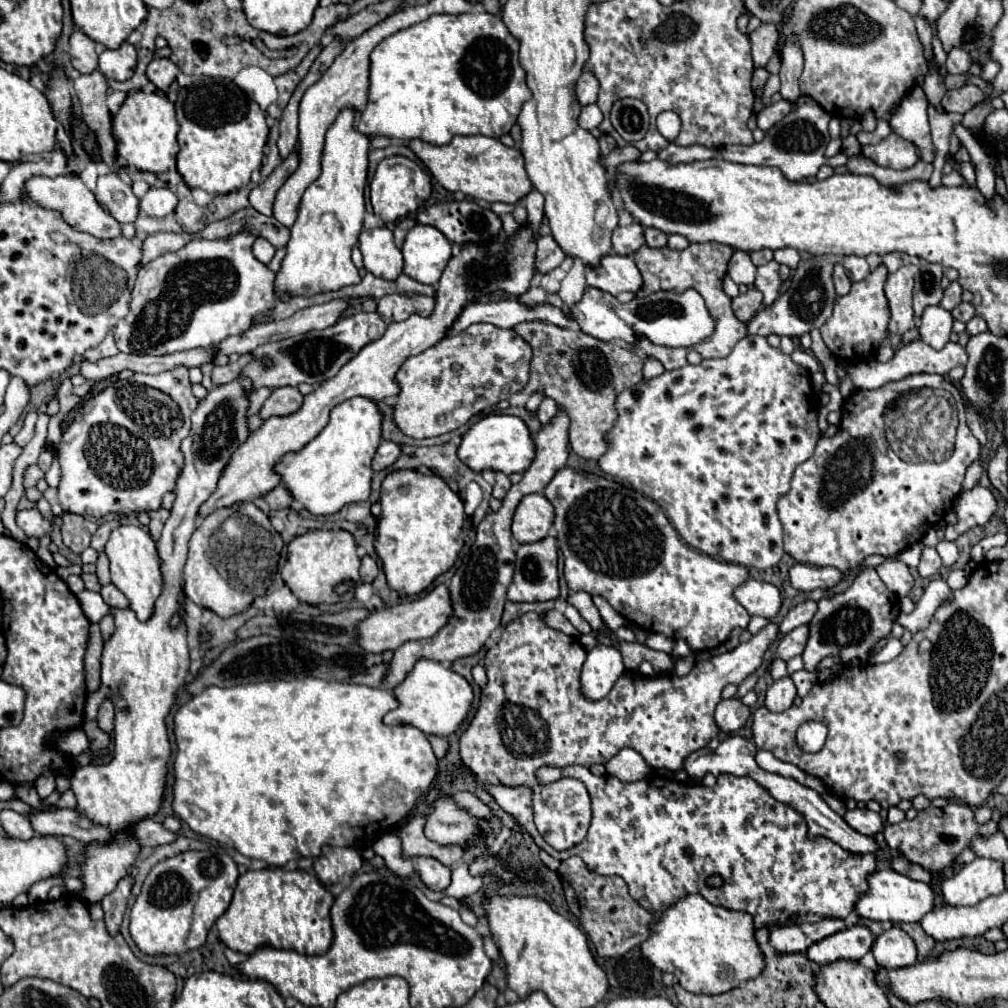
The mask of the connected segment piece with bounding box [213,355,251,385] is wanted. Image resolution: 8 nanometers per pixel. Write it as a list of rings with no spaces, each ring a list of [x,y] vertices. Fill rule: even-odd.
[[[241,355],[237,363],[229,363],[225,367],[215,367],[213,369],[213,383],[215,385],[223,385],[223,383],[233,381],[235,375],[241,371],[241,367],[245,367],[249,363],[249,359],[251,359],[251,355],[249,357],[247,355]]]

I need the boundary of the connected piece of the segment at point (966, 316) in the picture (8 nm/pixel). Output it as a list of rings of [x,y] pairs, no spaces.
[[[959,303],[951,313],[953,313],[953,317],[955,317],[957,321],[967,323],[967,321],[975,315],[975,309],[973,309],[973,305],[971,305],[971,303]]]

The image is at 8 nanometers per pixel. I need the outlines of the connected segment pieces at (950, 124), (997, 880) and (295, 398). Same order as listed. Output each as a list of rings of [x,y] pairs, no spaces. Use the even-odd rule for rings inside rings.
[[[929,105],[929,123],[931,123],[931,135],[933,135],[933,145],[937,149],[937,157],[933,161],[935,171],[929,179],[929,185],[935,187],[941,183],[941,171],[945,165],[945,153],[949,151],[949,135],[953,131],[955,125],[959,125],[963,121],[963,115],[959,113],[937,113],[931,105]]]
[[[977,857],[941,885],[943,901],[953,907],[975,905],[1003,891],[1003,865],[997,859]]]
[[[279,387],[263,403],[259,417],[261,419],[287,417],[289,413],[295,413],[297,409],[301,409],[301,401],[303,401],[303,395],[299,393],[297,387]]]

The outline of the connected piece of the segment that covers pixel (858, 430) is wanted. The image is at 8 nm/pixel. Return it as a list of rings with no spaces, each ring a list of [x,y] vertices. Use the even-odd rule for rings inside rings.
[[[917,373],[909,375],[901,381],[885,383],[887,387],[863,391],[853,391],[851,397],[843,401],[841,407],[841,423],[833,437],[821,437],[813,457],[809,461],[801,463],[795,469],[791,491],[777,501],[777,513],[779,521],[783,525],[783,549],[789,553],[795,561],[817,565],[817,567],[835,567],[839,571],[847,571],[851,567],[857,567],[867,555],[883,553],[895,557],[903,549],[917,543],[929,527],[933,527],[953,505],[953,499],[961,491],[961,483],[965,479],[965,471],[971,463],[979,459],[981,447],[979,441],[971,435],[967,423],[965,423],[965,399],[961,397],[961,391],[945,377],[941,375],[927,375]],[[917,387],[935,387],[935,389],[947,389],[959,409],[959,427],[957,427],[957,443],[953,455],[943,463],[905,463],[901,461],[887,445],[881,449],[881,445],[875,439],[875,431],[883,431],[883,411],[885,407],[903,391],[911,391]]]

